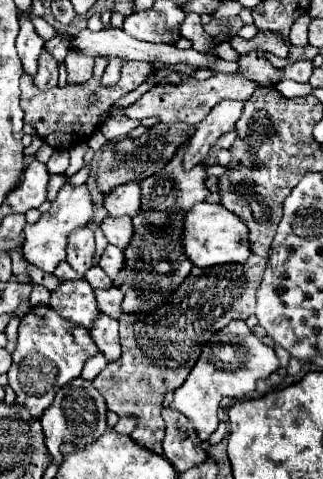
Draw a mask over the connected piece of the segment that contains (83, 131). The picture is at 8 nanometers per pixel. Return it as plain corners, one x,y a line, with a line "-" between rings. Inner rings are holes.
96,57
96,65
94,65
94,75
90,81
86,83
66,83
64,87
56,85
52,89
40,89
36,83
34,83
34,77
24,73
22,75
22,99
20,99
20,107
24,111
24,123
32,125
38,133
38,137
48,143
50,147
54,149
72,149
84,141
88,141
92,137
92,133
102,125
102,121
108,117
108,111
112,105
116,105
126,93
134,91
138,85
144,83
148,71
152,69
148,63
138,63
138,61
126,61
124,67
122,67
122,75
120,75
120,81
118,85
114,87
104,87
100,83
102,79
102,73
106,69
106,59
104,57
-
96,93
100,97
100,103
90,107
86,103
86,99

